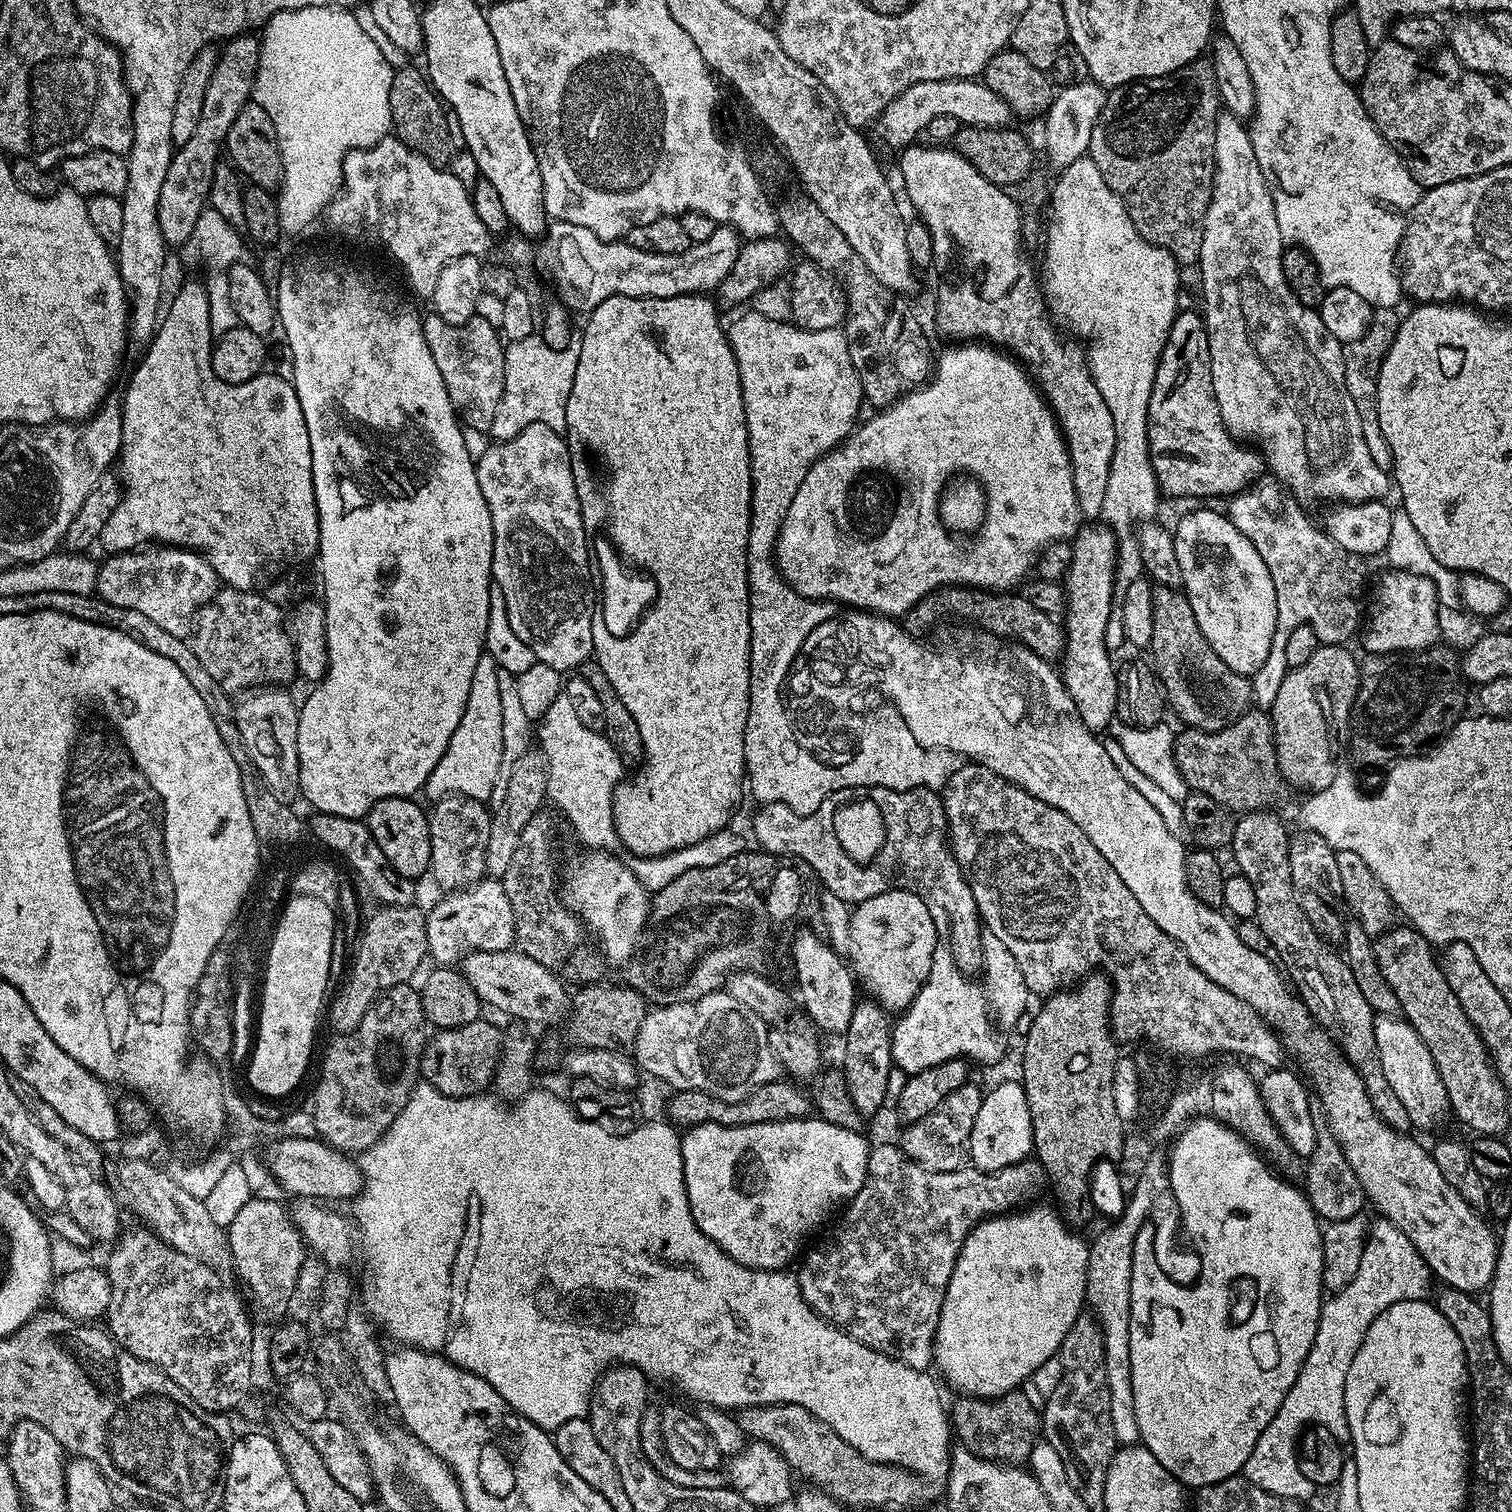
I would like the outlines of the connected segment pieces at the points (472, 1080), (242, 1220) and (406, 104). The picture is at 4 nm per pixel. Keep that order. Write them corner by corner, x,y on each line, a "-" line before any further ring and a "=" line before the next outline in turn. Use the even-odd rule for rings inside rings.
487,1018
461,1028
439,1029
424,1046
420,1075
430,1086
447,1096
478,1096
493,1087
496,1068
501,1060
505,1033
=
252,1198
235,1215
234,1220
226,1228
230,1242
230,1254
235,1275
252,1291
252,1300
268,1316
280,1316
288,1308
296,1287
300,1284
300,1271
304,1268
306,1245
300,1232
292,1223
287,1207
283,1208
276,1200
258,1200
=
397,67
393,71
390,114
397,140
402,141
410,150
422,154
422,158
426,158
431,164
444,166
449,163
447,160
452,156
453,132
450,127
450,116
440,97
437,96
436,89
432,87
427,75
421,69
419,72
416,68

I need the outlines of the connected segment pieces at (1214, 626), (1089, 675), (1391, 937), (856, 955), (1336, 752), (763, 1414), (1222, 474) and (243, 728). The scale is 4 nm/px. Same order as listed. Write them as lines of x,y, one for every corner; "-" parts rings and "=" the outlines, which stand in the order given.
1197,507
1186,514
1174,531
1174,549
1178,556
1179,569
1182,572
1182,591
1188,597
1190,610
1194,610
1194,618
1198,618
1198,630
1206,634
1206,642
1234,670
1243,676
1252,677
1266,662
1266,654
1270,654
1270,642
1274,642
1274,630
1278,622
1278,598
1274,594
1274,581
1270,578
1270,570
1266,570
1266,562
1262,562
1262,554
1254,550
1254,542
1234,526
1223,511
1215,512
1212,508
=
1077,535
1071,541
1072,564
1062,581
1066,597
1066,616
1068,612
1062,675
1082,722
1086,722
1090,731
1100,734
1113,721
1118,698
1118,668
1117,665
1112,665
1112,660
1108,657
1111,656
1110,649
1104,642
1116,581
1116,557
1107,535
1084,535
=
1393,926
1383,936
1375,937
1378,970
1382,970
1386,982
1390,982
1390,990
1398,994
1403,1019
1418,1030
1418,1038
1422,1038
1430,1050
1434,1066
1438,1066
1438,1074
1442,1074
1446,1086
1451,1115
1473,1128
1473,1133
1499,1137
1499,1132
1508,1124
1510,1098
1496,1076
1482,1038
1478,1038
1478,1030
1474,1030
1458,998
1454,998
1454,990
1450,990
1450,982
1446,982
1442,974
1433,945
1415,928
1403,927
=
891,888
852,908
850,967
863,991
865,988
865,993
889,1014
899,1014
914,1002
930,974
937,947
934,918
930,918
930,910
926,910
926,902
918,894
=
1321,643
1319,648
1310,654
1307,662
1300,668
1293,668
1286,674
1282,687
1278,689
1278,698
1274,698
1274,706
1270,710
1272,716
1272,740
1276,749
1276,765
1280,768
1280,776
1285,785
1301,788
1304,794
1321,792
1338,778
1342,771
1340,755
1346,752
1346,728
1336,724
1336,712
1351,713
1356,703
1356,691
1360,689
1360,664
1348,653
1347,647
1339,644
=
763,1404
739,1409
735,1417
749,1441
761,1440
777,1448
797,1477
805,1476
811,1487
832,1496
845,1509
884,1508
887,1504
896,1508
916,1508
924,1500
924,1477
917,1476
909,1468
866,1458
826,1422
822,1422
822,1418
810,1414
810,1410
802,1406
=
1177,311
1154,374
1148,407
1148,445
1156,485
1165,497
1231,498
1265,475
1264,457
1230,435
1222,422
1210,374
1210,346
1199,311
=
260,686
255,690
248,690
239,697
238,719
240,722
240,741
244,744
246,754
258,766
258,774
266,786
270,786
270,794
278,798
278,802
295,805
296,799
301,799
300,767
298,766
298,711
297,701
292,701
289,689
284,686

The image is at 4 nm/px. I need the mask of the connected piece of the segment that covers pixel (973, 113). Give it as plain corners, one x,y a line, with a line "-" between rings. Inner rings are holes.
979,79
931,80
930,82
914,82
914,86
902,90
902,94
898,94
898,98
894,98
889,102
883,112
876,117
874,129
876,128
881,142
886,147
903,150
913,142
919,141
927,133
930,122
934,122
934,118
942,118
943,116
946,118
958,118
958,122
962,126
1002,128
1009,123
1008,119
1013,119
1014,113
1012,109
1008,108
1006,102
1002,102
1002,98
998,98
998,94
994,94
994,90
987,88

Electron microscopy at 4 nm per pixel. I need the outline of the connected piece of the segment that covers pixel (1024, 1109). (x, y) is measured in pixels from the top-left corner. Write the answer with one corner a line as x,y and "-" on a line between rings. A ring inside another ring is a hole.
1019,1079
1004,1080
997,1088
983,1093
984,1101
978,1110
978,1118
974,1118
974,1130
970,1130
970,1142
968,1143
968,1155
973,1168
981,1172
993,1172
1002,1170
1006,1166
1016,1164
1019,1160
1029,1159
1033,1155
1032,1127
1030,1126
1030,1106
1026,1106
1026,1094
1024,1086

